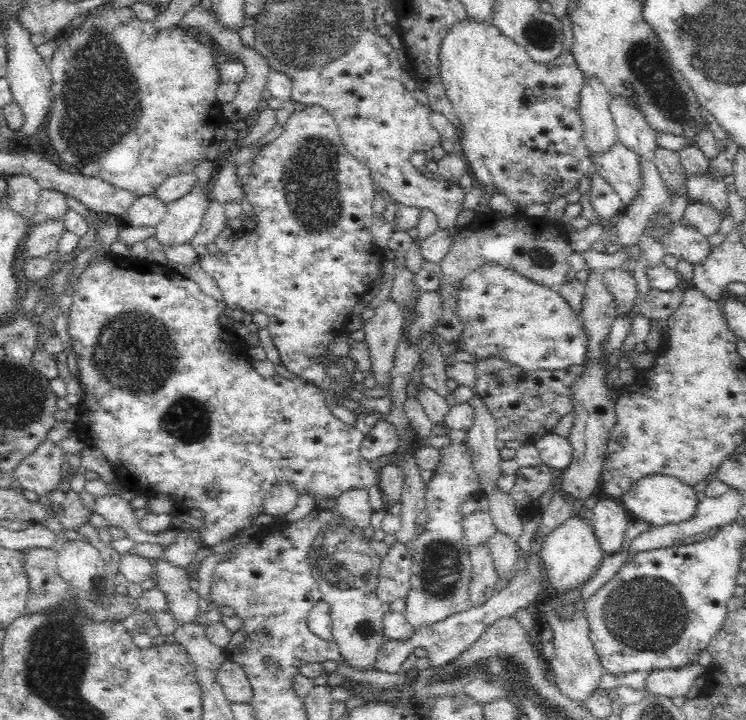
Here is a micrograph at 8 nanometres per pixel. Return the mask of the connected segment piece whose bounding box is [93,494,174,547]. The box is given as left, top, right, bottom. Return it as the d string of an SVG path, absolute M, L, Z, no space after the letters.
M116 494L96 496L93 512L103 516L110 527L122 529L124 536L132 540L135 545L159 543L167 547L174 541L174 531L165 529L158 534L152 534L152 532L142 530L131 503Z

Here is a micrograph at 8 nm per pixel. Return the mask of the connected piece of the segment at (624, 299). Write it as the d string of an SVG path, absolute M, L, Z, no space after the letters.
M620 268L608 269L603 274L604 285L616 303L616 317L629 317L638 299L635 278Z

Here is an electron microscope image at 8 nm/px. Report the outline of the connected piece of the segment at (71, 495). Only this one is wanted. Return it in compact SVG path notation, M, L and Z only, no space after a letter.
M60 489L52 490L46 494L51 500L54 507L61 510L63 515L59 518L59 522L65 530L76 530L84 527L88 522L88 516L92 514L88 508L84 507L83 497L70 489L64 493Z

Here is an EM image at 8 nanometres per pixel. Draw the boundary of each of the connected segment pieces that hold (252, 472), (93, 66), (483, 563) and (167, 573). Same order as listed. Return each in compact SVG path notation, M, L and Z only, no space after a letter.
M113 254L103 257L93 257L80 276L80 282L67 313L68 325L66 327L71 340L71 349L76 357L76 367L79 371L79 384L84 386L84 409L79 404L77 411L80 414L75 423L75 432L85 446L98 448L104 458L110 462L116 472L116 478L123 490L135 492L137 496L151 497L169 495L174 500L174 509L187 511L197 508L203 512L203 526L194 531L194 535L205 547L212 547L230 537L238 534L253 524L253 519L263 512L263 504L268 491L276 483L292 483L295 489L302 492L311 492L315 498L336 498L353 488L368 490L374 486L379 478L379 473L368 465L361 455L361 444L364 434L354 426L344 424L330 414L324 406L325 391L314 386L314 383L304 382L302 377L288 380L275 374L273 377L264 378L250 363L246 353L236 353L232 350L232 338L220 323L222 312L227 310L226 304L218 303L201 290L201 286L188 278L173 273L170 267L161 265L156 261L139 260L116 256Z
M128 8L122 10L108 10L92 16L86 20L78 30L60 44L60 48L53 52L53 57L48 65L52 84L52 99L48 114L49 123L47 126L48 136L50 137L54 150L58 153L63 163L70 164L77 169L79 174L88 177L98 177L115 188L122 188L134 194L136 197L155 195L155 191L170 176L180 176L180 174L192 174L196 167L207 160L206 148L217 143L218 125L224 122L221 114L221 104L216 100L216 89L219 85L218 65L214 61L214 56L210 53L208 46L198 44L196 39L188 38L180 26L171 29L156 29L152 22L142 22L136 20L134 12Z
M487 544L468 550L468 556L471 558L468 598L470 599L470 606L477 607L484 604L496 593L498 578L496 578L492 555L490 555Z
M164 557L156 558L152 562L152 577L166 595L169 612L179 626L192 625L199 615L199 594L188 578L186 569L174 567Z

